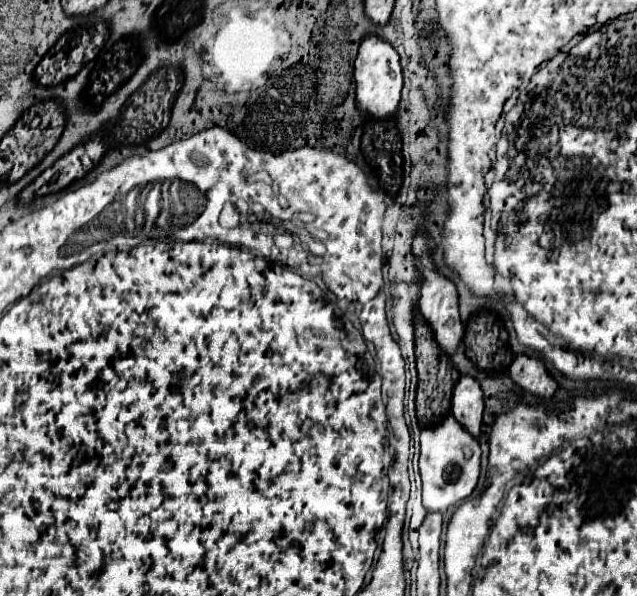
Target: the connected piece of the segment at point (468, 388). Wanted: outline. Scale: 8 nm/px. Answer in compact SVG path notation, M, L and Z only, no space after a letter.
M463 375L455 385L451 399L451 413L471 435L481 437L483 393L473 377Z

